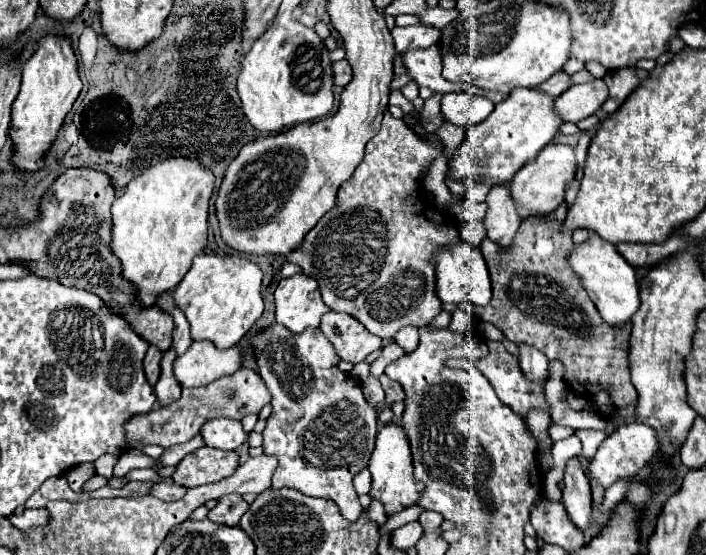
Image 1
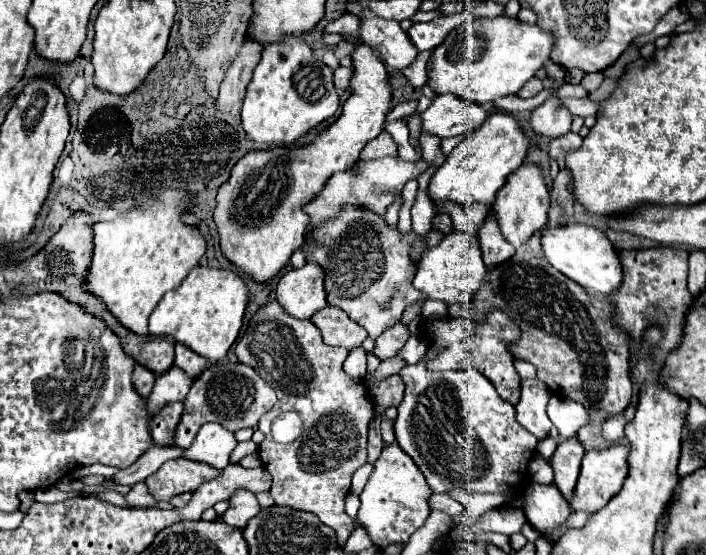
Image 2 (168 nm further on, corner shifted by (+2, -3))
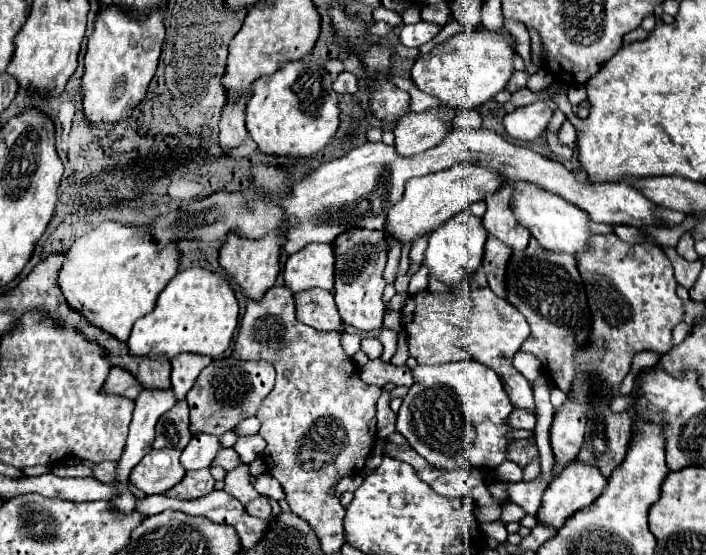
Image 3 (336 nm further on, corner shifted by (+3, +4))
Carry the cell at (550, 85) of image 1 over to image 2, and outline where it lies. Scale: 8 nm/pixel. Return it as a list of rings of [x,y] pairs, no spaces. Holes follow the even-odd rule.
[[[534,78],[534,80],[530,80],[528,84],[522,86],[522,90],[518,92],[518,96],[520,96],[520,98],[532,98],[532,96],[536,96],[540,90],[542,90],[542,82],[540,82],[538,78]]]

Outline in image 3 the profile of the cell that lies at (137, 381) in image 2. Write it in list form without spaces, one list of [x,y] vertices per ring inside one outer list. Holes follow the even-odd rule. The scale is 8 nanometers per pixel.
[[[113,367],[109,377],[107,377],[105,391],[115,393],[115,395],[123,395],[123,397],[129,397],[129,399],[135,399],[143,391],[143,387],[133,377],[133,373],[129,373],[125,369],[119,369],[119,367]]]

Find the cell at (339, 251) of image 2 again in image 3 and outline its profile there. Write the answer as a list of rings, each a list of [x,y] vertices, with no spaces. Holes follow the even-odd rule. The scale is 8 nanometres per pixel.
[[[349,229],[341,233],[333,241],[335,251],[335,303],[339,315],[347,325],[353,325],[363,331],[373,331],[383,325],[385,317],[385,303],[383,303],[383,289],[387,285],[383,271],[387,263],[387,245],[385,245],[385,231],[373,229]]]

